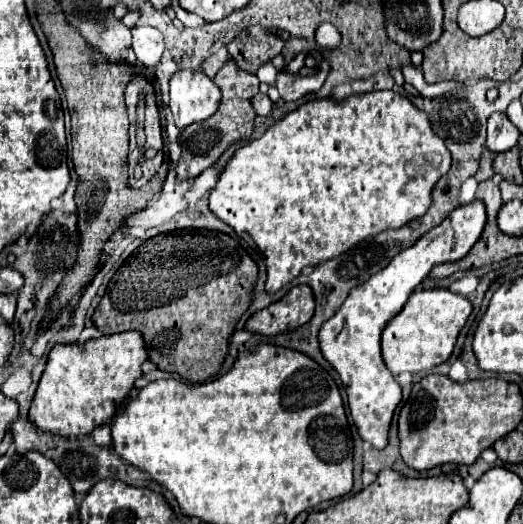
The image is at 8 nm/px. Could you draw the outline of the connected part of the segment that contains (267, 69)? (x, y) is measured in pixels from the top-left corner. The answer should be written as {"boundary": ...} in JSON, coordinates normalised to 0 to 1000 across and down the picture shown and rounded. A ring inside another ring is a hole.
{"boundary":[[[509,120],[501,124],[493,135],[489,135],[489,147],[512,162],[524,162],[528,158],[528,128],[520,120]]]}

